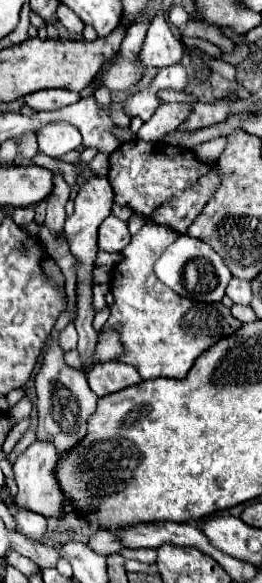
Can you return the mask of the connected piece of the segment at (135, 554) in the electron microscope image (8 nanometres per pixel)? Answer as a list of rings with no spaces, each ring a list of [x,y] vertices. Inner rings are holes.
[[[123,548],[123,550],[121,550],[121,556],[123,556],[123,558],[133,558],[133,560],[139,560],[139,562],[143,562],[143,564],[155,564],[157,552],[155,552],[153,548],[137,548],[137,550]]]

